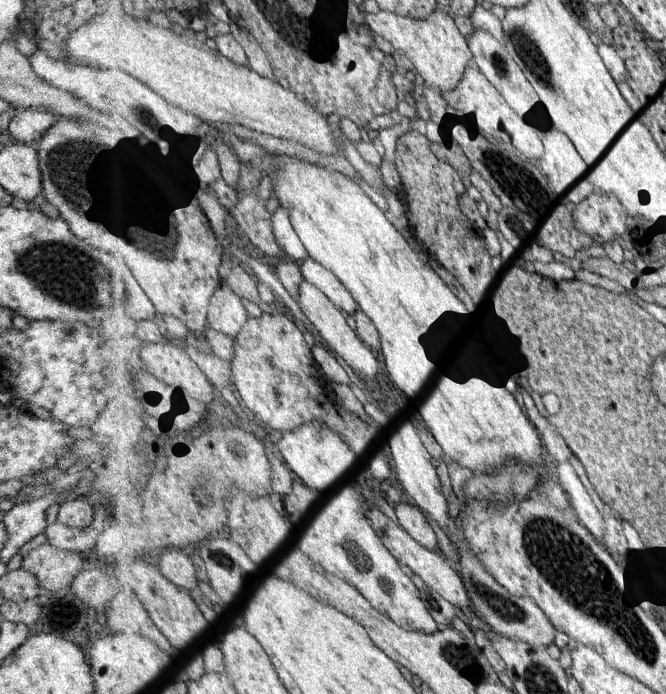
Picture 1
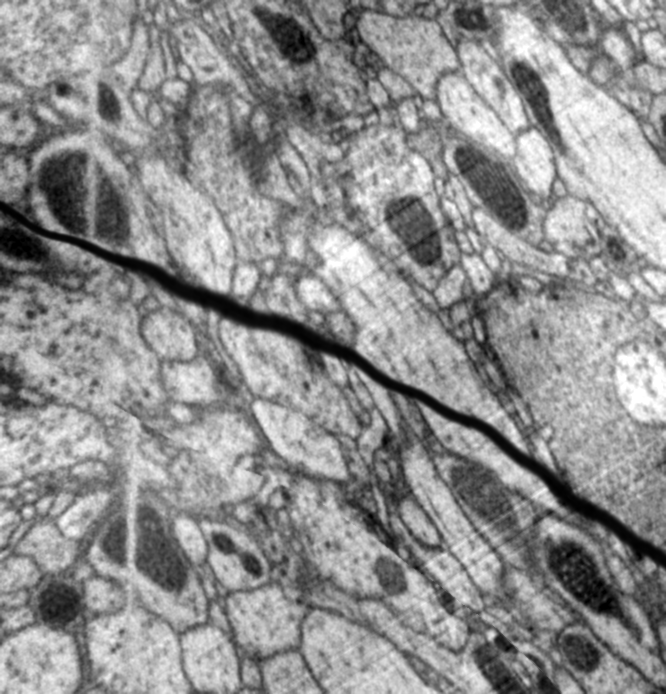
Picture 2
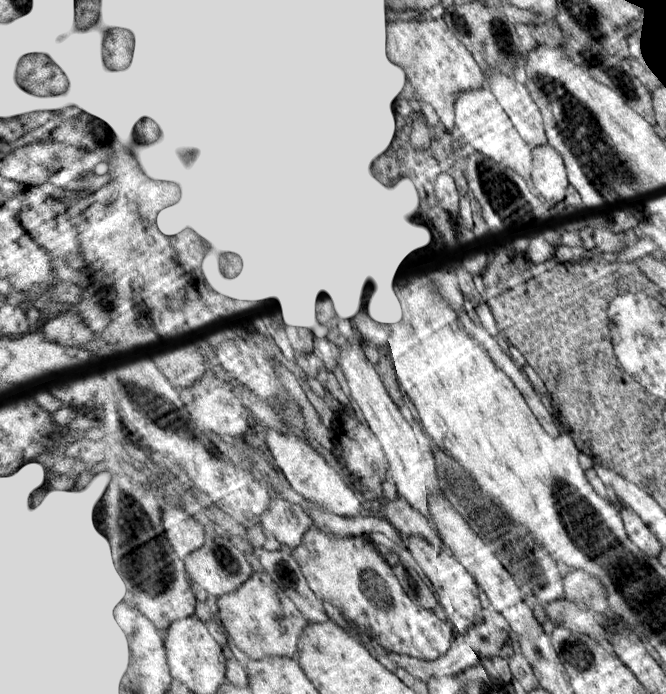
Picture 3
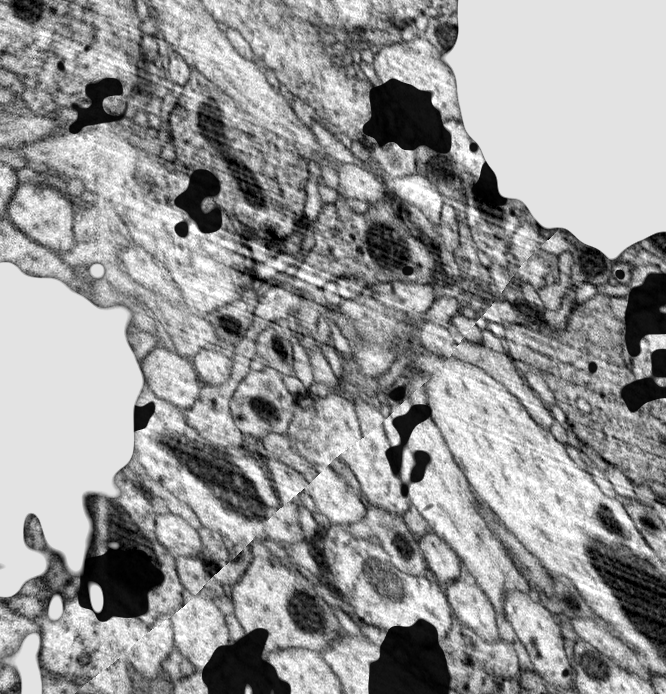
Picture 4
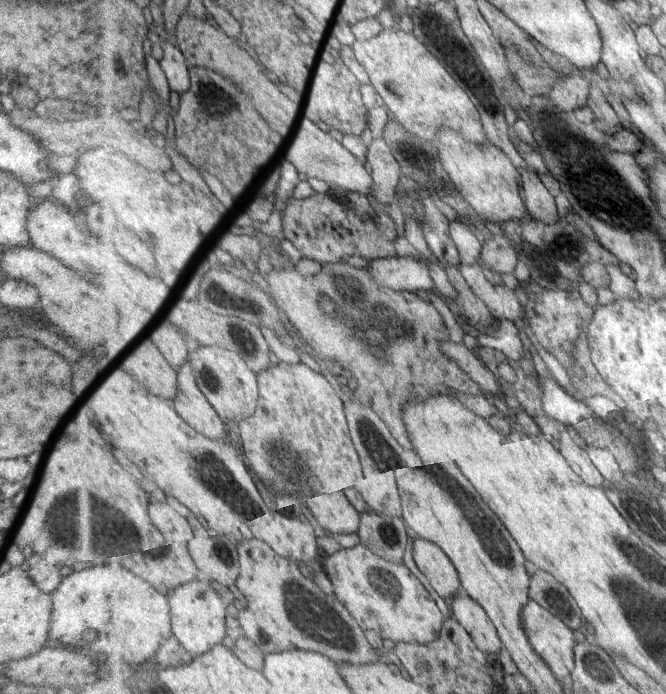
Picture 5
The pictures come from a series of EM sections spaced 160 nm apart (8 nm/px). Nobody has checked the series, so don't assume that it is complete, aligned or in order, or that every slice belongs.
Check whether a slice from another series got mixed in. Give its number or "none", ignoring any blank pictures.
none

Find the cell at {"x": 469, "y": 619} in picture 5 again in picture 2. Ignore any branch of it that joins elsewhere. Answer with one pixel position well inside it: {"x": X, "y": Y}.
{"x": 463, "y": 593}

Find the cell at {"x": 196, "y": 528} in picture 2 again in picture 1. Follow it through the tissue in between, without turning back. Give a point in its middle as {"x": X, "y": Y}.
{"x": 176, "y": 565}

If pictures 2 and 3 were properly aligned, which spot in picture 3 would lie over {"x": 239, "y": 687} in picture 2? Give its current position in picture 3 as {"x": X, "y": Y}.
{"x": 224, "y": 691}

